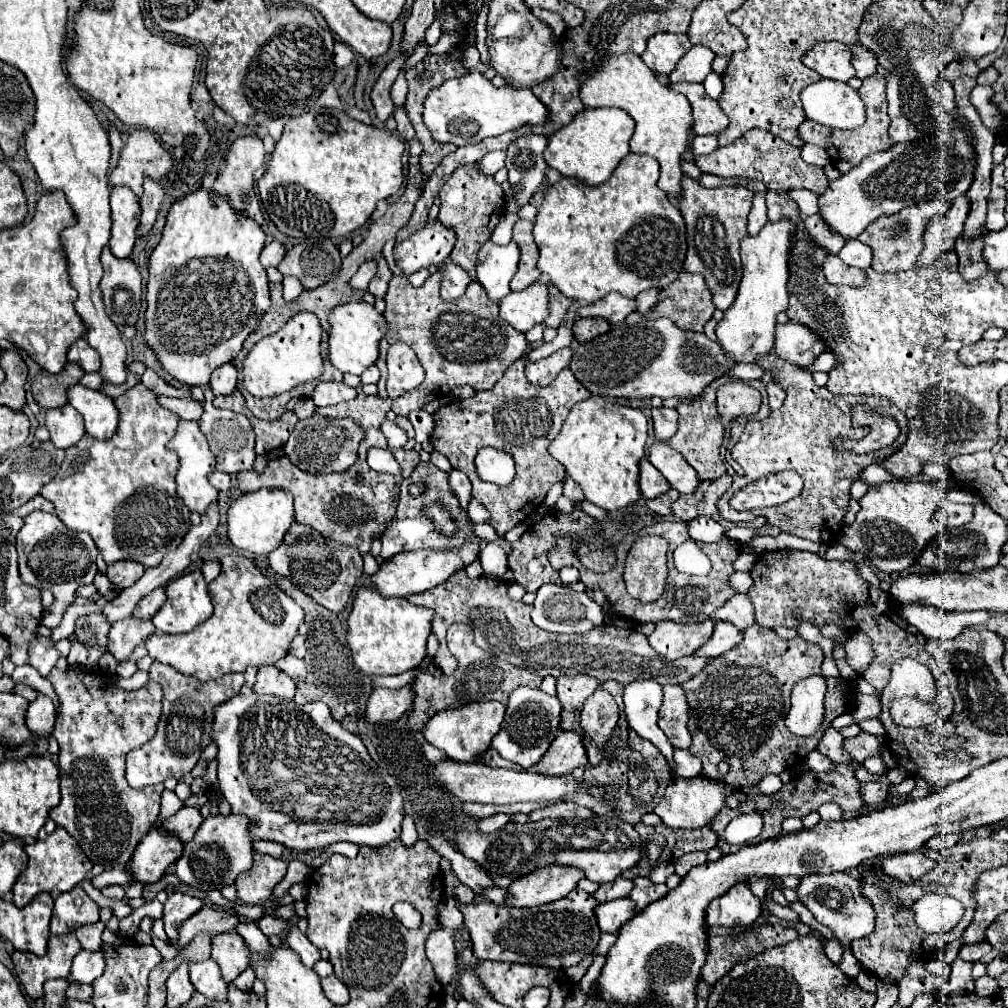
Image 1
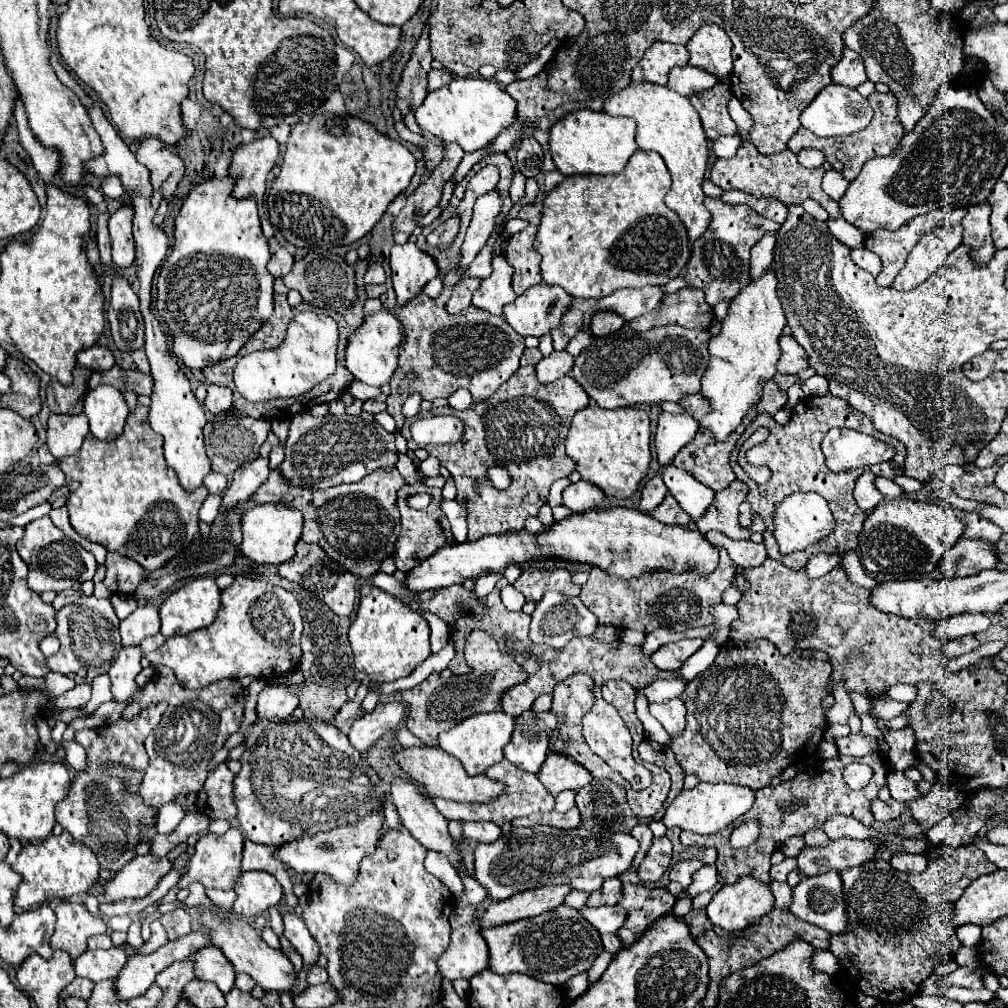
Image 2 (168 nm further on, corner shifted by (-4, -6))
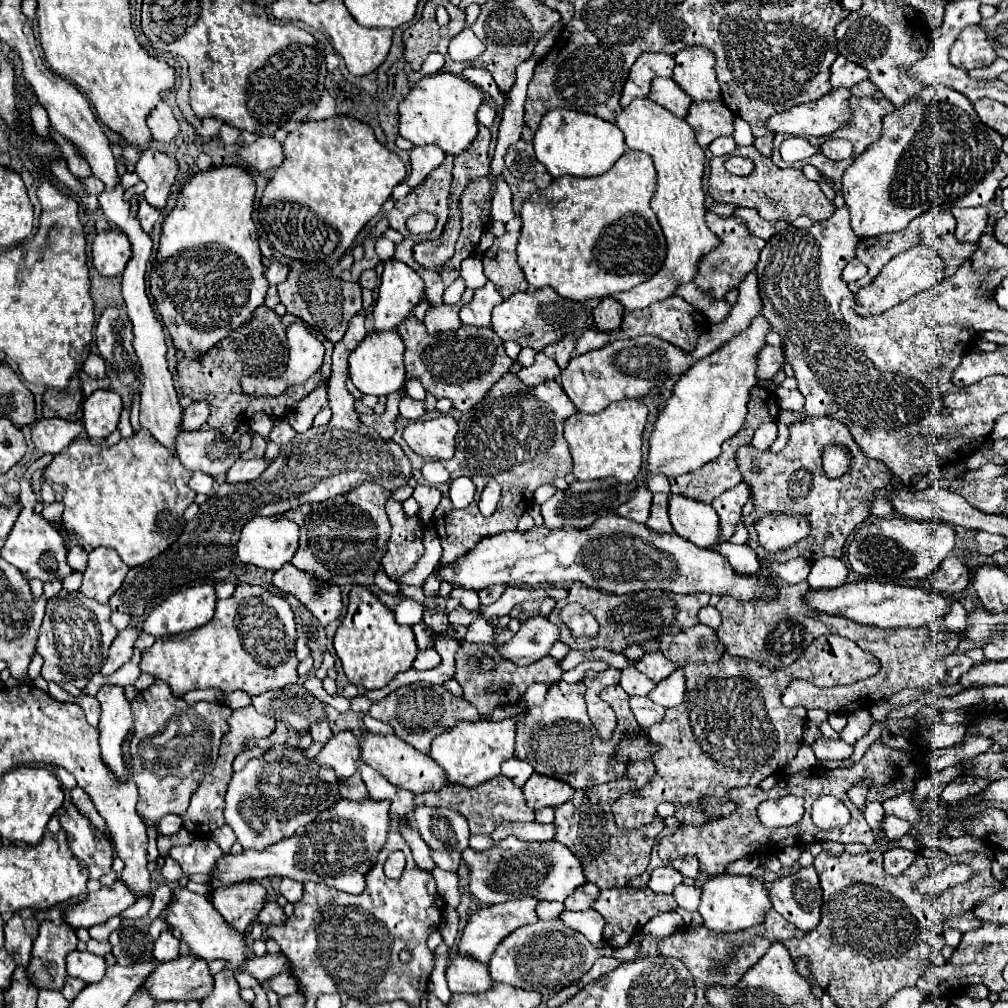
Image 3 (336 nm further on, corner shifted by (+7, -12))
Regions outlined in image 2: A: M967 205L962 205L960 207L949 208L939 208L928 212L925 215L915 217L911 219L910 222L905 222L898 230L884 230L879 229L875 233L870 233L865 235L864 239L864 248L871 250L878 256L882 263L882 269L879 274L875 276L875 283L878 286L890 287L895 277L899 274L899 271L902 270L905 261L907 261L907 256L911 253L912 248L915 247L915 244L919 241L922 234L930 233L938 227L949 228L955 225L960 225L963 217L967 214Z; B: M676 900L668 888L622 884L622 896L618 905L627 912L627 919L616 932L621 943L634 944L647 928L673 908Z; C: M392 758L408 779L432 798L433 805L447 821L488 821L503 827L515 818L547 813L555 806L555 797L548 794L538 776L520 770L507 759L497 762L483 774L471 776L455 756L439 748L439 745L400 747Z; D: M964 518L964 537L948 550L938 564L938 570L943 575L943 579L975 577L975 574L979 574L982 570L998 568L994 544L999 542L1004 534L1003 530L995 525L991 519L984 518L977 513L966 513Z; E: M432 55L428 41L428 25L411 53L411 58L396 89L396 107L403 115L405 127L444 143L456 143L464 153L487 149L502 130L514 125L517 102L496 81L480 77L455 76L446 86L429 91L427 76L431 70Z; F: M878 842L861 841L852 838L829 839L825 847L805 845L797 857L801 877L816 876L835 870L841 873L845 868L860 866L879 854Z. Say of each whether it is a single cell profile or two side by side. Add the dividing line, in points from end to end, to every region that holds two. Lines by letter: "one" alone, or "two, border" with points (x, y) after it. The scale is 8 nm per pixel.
A: one
B: one
C: two, border (484, 775), (503, 787), (498, 795), (487, 801), (432, 799)
D: two, border (963, 538), (986, 540), (993, 545)
E: two, border (429, 91), (414, 110), (415, 121), (422, 132)
F: one

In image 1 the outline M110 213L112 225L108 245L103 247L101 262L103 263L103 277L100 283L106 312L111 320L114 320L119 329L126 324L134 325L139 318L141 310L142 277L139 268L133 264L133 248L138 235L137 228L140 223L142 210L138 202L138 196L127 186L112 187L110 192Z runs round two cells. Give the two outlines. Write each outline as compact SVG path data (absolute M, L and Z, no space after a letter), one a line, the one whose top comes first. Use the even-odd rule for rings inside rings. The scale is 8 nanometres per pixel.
M127 186L112 187L110 213L112 225L108 248L116 258L132 258L142 213L138 196Z
M108 245L103 247L101 254L101 262L103 263L103 277L100 283L103 300L105 303L106 312L111 320L114 320L119 329L122 329L126 324L134 325L139 318L141 310L141 295L142 295L142 277L143 273L139 274L139 268L133 264L134 258L116 258L111 253Z

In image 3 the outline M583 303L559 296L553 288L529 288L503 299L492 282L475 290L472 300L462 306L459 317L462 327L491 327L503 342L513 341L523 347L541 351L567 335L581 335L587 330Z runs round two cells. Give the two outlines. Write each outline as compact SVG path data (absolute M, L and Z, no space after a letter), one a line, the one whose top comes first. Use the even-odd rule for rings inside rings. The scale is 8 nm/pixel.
M492 282L475 290L472 300L462 306L459 317L462 327L491 327L492 309L503 302Z
M529 288L503 299L491 313L491 328L503 342L513 341L523 347L541 351L567 335L581 335L587 330L587 316L583 303L559 296L553 288Z

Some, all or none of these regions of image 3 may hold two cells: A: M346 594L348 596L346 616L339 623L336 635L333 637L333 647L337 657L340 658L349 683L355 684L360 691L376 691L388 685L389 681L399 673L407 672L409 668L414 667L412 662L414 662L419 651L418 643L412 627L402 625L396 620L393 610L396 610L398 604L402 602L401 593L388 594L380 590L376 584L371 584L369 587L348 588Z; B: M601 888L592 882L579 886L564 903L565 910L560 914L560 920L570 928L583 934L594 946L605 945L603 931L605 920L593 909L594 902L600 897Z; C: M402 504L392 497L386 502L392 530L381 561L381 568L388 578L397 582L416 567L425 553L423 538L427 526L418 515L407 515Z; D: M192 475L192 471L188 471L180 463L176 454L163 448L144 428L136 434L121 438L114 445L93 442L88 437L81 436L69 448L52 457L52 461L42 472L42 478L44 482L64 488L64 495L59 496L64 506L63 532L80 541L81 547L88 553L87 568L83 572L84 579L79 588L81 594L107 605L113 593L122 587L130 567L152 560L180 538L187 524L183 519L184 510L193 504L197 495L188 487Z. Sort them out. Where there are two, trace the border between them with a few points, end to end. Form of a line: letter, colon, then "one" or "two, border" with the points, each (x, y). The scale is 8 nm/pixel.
A: two, border (369, 587), (380, 600), (392, 611)
B: two, border (565, 909), (576, 911), (592, 909)
C: one
D: two, border (88, 553), (98, 546), (110, 547), (129, 567)

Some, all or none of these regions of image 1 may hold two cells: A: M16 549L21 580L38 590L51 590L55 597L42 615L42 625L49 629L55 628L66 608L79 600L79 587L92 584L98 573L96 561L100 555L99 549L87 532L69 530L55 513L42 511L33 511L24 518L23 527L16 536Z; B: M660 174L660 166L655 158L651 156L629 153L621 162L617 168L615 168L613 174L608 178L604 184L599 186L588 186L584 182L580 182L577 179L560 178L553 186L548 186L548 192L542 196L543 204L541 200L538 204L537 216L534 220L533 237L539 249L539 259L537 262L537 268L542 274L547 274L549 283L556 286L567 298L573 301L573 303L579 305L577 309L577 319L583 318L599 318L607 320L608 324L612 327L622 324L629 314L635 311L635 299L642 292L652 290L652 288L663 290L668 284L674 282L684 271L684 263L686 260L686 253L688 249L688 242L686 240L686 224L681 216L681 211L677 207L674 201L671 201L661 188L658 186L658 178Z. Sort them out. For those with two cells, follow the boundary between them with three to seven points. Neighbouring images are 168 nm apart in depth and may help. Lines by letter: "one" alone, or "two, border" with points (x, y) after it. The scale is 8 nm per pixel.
A: one
B: two, border (634, 299), (628, 298), (616, 291), (611, 291), (593, 303), (579, 305)

